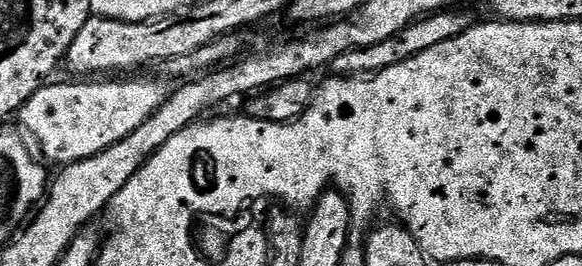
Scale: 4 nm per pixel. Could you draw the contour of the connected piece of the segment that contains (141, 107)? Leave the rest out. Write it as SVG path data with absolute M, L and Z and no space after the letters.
M165 78L162 79L130 79L127 83L94 83L98 81L54 83L55 81L50 81L22 106L22 110L17 112L16 119L22 122L21 130L31 140L34 138L38 142L37 150L39 152L42 150L52 162L58 163L57 165L65 165L84 161L120 141L124 141L124 137L128 137L128 133L132 133L140 125L144 125L144 121L148 121L152 117L152 113L156 113L156 109L160 109L160 105L164 105L164 101L172 94L172 87L165 83L165 81L167 82Z

